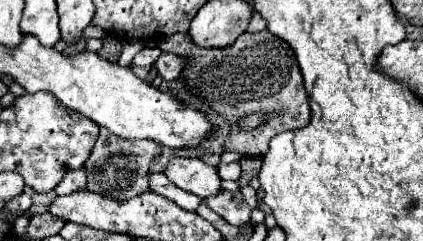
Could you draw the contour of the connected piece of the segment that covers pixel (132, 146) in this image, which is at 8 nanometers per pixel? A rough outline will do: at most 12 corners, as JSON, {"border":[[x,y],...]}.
{"border":[[101,127],[87,189],[125,201],[149,191],[151,139]]}

